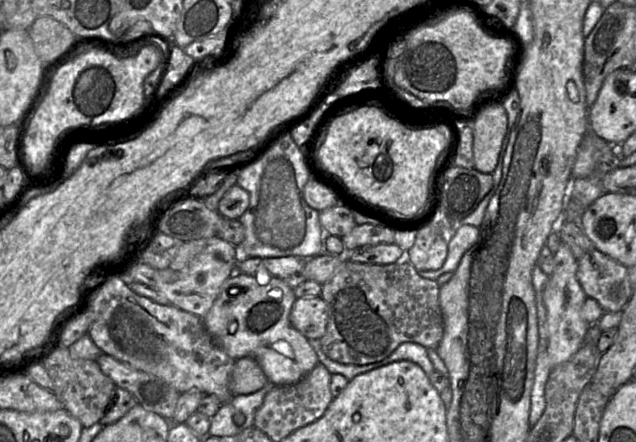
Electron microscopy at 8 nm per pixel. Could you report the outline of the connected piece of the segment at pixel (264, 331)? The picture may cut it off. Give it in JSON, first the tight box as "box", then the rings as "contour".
{"box":[202,272,319,385],"contour":[[[235,272],[224,281],[217,298],[202,320],[211,337],[228,356],[234,360],[251,357],[260,365],[269,382],[275,385],[291,385],[306,376],[319,363],[308,339],[289,321],[296,299],[293,288],[277,277],[261,276],[259,281],[254,275]]]}

